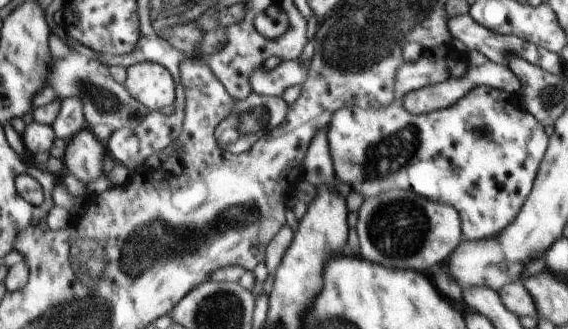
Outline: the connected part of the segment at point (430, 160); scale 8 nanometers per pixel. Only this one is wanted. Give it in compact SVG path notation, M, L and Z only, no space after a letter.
M444 48L422 50L418 61L403 62L396 72L395 97L388 108L344 106L334 113L326 128L336 177L351 185L352 191L363 200L388 190L408 190L428 197L430 201L442 201L458 211L463 239L473 242L498 236L514 221L532 191L538 168L548 149L549 137L544 126L531 113L521 109L519 96L490 86L474 87L454 105L432 113L414 115L404 109L406 93L452 77L460 79L468 73L468 66L465 53L456 55L454 51L452 59Z

